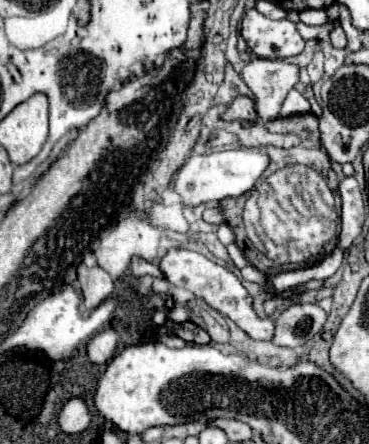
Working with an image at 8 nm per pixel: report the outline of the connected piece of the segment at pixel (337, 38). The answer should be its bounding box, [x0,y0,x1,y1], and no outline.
[329,21,345,47]

